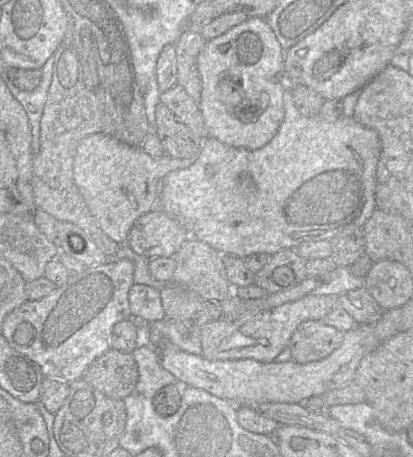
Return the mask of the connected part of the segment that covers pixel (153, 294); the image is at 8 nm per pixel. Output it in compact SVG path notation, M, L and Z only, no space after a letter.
M133 284L128 294L130 312L135 320L154 322L165 319L160 290L145 284Z

